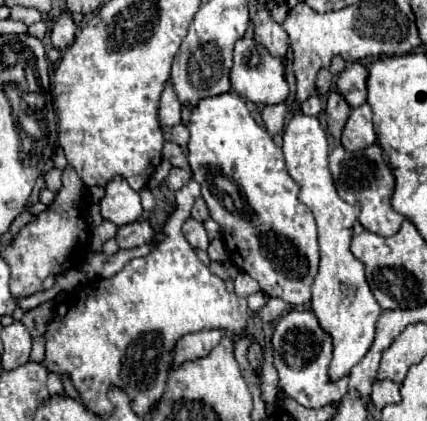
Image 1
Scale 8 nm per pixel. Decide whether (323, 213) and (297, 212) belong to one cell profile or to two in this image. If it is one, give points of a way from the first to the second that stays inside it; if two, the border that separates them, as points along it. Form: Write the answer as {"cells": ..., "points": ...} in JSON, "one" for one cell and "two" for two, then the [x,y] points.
{"cells":"two","points":[[281,147],[286,169],[290,177],[299,185],[299,200],[310,209],[317,225],[319,269],[318,274],[314,277],[311,293]]}

